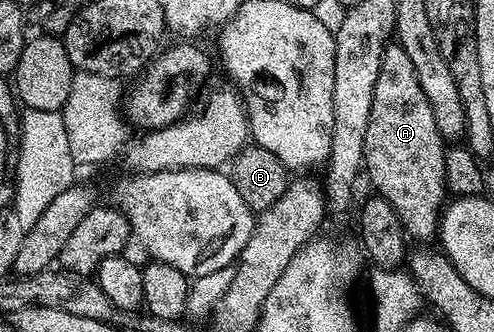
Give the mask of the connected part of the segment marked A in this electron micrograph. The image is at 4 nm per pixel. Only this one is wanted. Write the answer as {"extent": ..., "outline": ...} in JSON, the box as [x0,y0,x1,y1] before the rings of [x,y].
{"extent":[363,44,447,239],"outline":[[[388,44],[383,49],[381,70],[377,76],[377,84],[373,88],[373,108],[369,108],[369,129],[365,131],[363,169],[365,178],[371,181],[371,186],[375,189],[372,191],[378,197],[389,200],[389,204],[393,204],[393,212],[397,212],[404,231],[412,239],[434,239],[439,229],[441,211],[447,194],[444,149],[445,140],[437,132],[433,108],[429,108],[429,100],[425,100],[425,92],[421,92],[417,71],[413,69],[405,48],[401,48],[398,44]]]}

